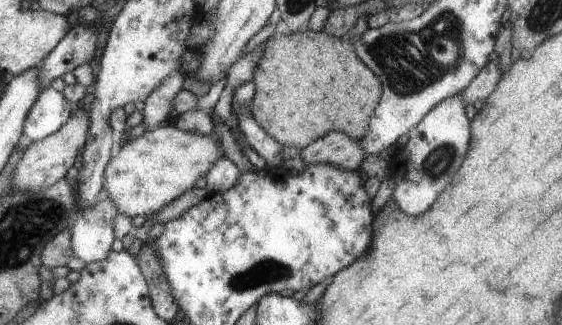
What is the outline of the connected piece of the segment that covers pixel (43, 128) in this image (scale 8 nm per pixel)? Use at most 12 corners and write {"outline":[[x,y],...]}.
{"outline":[[50,86],[28,109],[23,134],[32,142],[66,123],[72,105]]}

